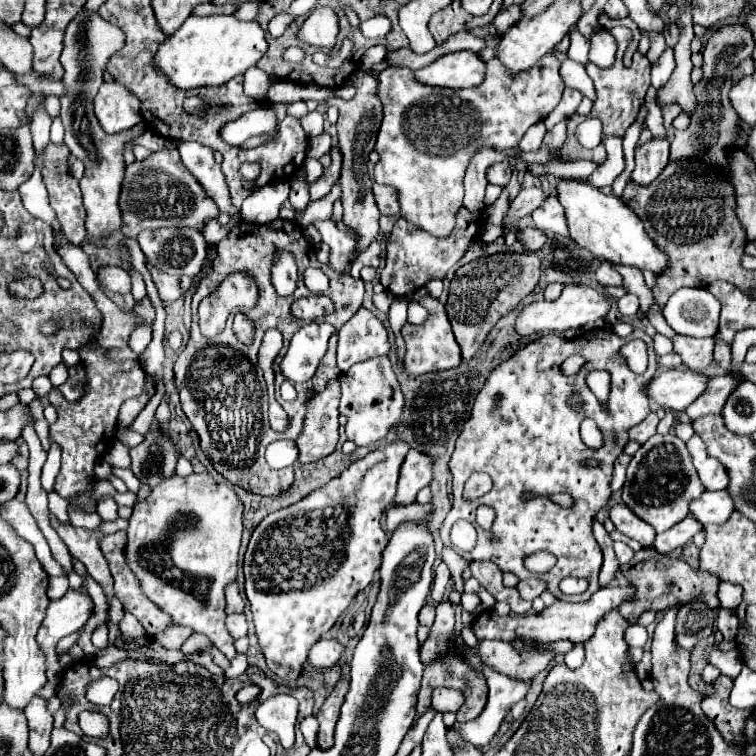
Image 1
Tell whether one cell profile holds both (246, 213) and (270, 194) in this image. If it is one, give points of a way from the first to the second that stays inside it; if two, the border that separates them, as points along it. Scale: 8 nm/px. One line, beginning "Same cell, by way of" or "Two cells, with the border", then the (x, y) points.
Same cell, by way of (260, 206)

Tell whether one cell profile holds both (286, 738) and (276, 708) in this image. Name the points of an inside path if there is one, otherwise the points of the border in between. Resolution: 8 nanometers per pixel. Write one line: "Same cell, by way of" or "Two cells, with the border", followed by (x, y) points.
Same cell, by way of (282, 723)

